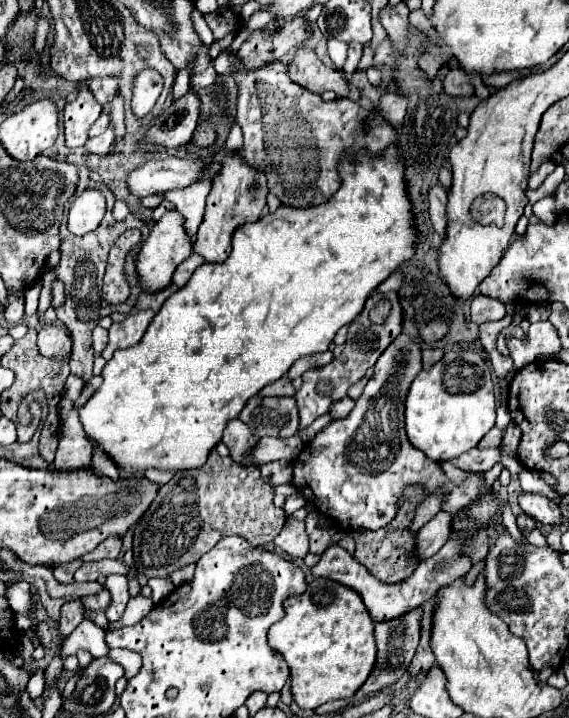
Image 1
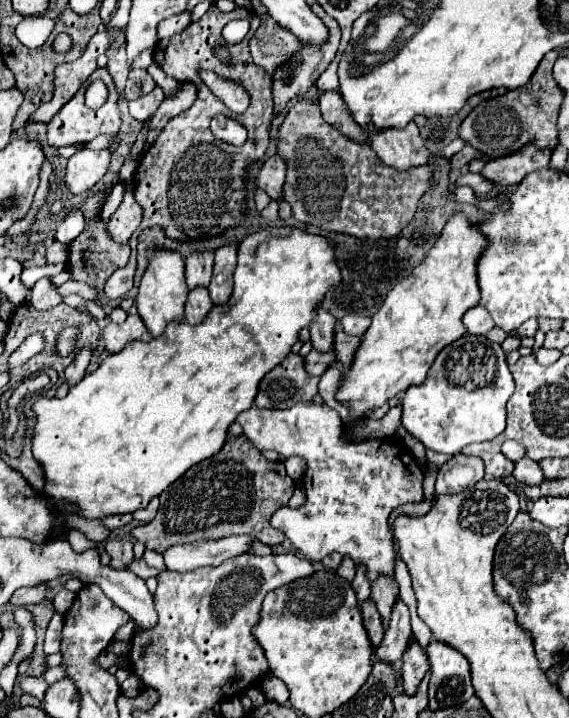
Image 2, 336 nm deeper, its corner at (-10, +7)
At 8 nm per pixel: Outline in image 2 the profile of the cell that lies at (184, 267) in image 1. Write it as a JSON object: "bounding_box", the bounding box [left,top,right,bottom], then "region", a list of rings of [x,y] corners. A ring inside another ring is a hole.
{"bounding_box":[186,289,212,325],"region":[[[194,289],[188,293],[188,301],[186,301],[186,321],[190,325],[200,325],[206,315],[212,309],[212,301],[208,295],[208,289]]]}

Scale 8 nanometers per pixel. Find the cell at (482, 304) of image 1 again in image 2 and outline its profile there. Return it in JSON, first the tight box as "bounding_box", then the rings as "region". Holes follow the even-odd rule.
{"bounding_box":[464,305,494,335],"region":[[[476,305],[474,309],[466,311],[464,325],[466,325],[466,329],[468,329],[470,335],[486,335],[494,327],[494,321],[492,321],[490,313],[484,307]]]}

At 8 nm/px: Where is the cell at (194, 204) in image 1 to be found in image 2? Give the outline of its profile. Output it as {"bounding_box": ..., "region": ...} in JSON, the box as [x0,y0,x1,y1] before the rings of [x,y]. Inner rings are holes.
{"bounding_box":[186,253,214,291],"region":[[[214,253],[190,255],[186,259],[186,285],[188,291],[196,287],[208,287],[214,269]]]}

